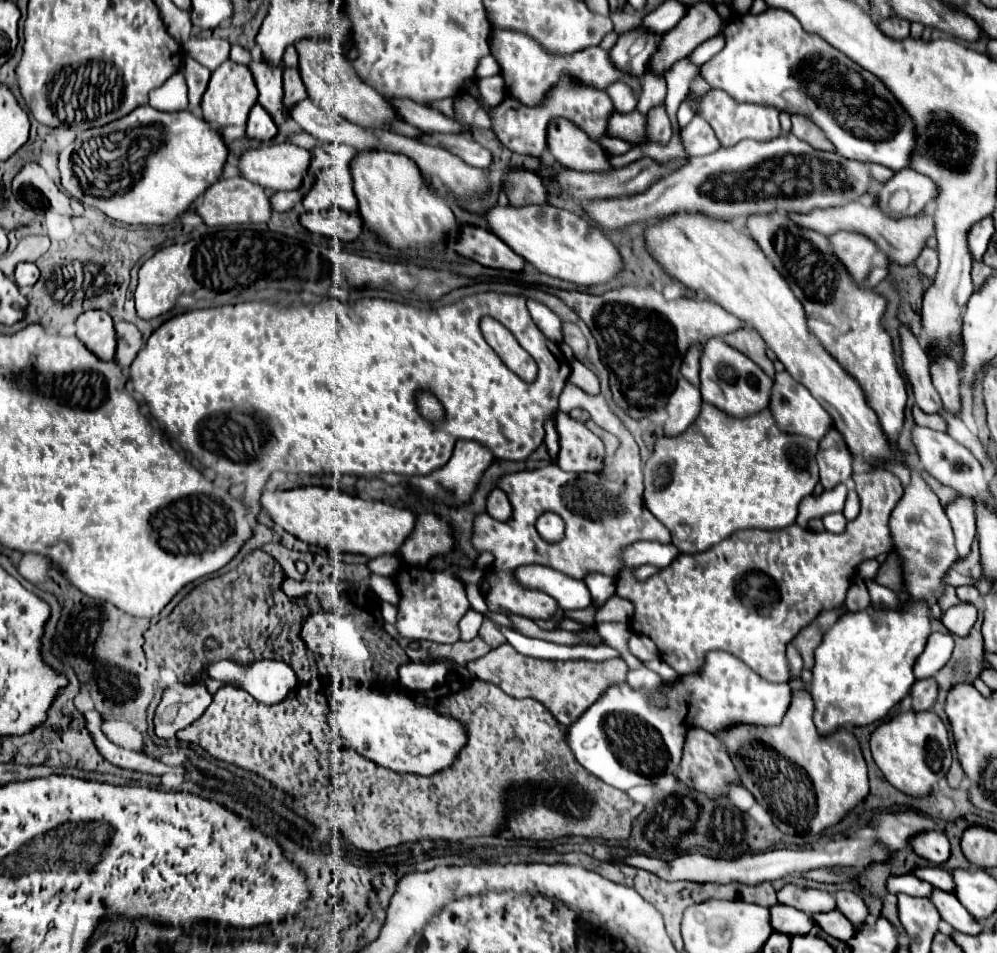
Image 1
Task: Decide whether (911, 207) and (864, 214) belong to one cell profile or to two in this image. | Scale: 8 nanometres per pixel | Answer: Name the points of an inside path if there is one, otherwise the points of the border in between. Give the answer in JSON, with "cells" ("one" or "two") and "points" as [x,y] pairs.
{"cells":"two","points":[[877,205],[882,213],[892,217],[892,219],[915,217],[928,209]]}

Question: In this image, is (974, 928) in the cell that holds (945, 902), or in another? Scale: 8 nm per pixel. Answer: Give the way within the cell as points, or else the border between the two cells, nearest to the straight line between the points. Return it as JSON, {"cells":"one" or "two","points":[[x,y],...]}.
{"cells":"one","points":[[961,917]]}

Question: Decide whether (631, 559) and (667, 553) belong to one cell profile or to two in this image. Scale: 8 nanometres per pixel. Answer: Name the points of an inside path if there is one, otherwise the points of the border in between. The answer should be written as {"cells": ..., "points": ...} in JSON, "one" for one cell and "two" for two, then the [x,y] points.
{"cells":"one","points":[[649,553]]}

